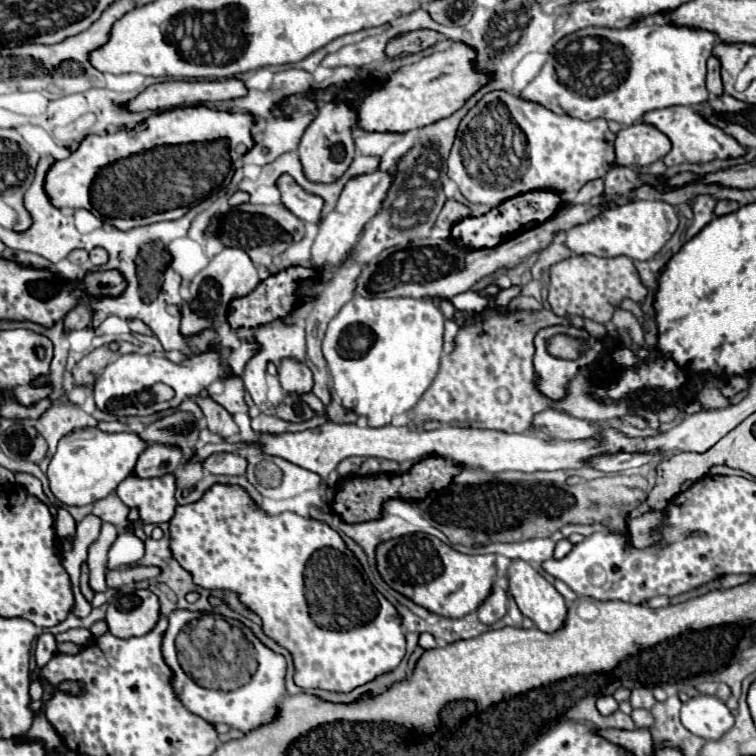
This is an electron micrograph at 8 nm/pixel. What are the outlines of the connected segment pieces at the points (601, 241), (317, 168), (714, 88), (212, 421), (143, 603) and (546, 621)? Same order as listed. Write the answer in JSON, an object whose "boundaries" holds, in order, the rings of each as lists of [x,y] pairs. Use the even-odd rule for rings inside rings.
{"boundaries":[[[[627,201],[599,213],[589,223],[575,225],[567,231],[565,245],[577,255],[597,255],[597,257],[617,257],[627,255],[629,259],[649,261],[675,233],[679,225],[675,207],[665,201]]],[[[323,103],[323,107],[319,107],[317,117],[307,127],[297,149],[303,165],[303,173],[309,181],[329,185],[335,183],[349,169],[355,155],[355,147],[351,139],[353,127],[355,127],[355,111],[351,111],[347,103]]],[[[711,57],[707,61],[707,89],[717,97],[723,95],[723,83],[721,83],[721,75],[719,75],[719,61],[715,57]]],[[[211,397],[199,399],[199,407],[203,409],[203,413],[207,417],[207,427],[211,433],[219,435],[221,439],[239,435],[239,427],[235,425],[233,417],[223,407],[219,407],[219,403],[215,403]]],[[[133,585],[119,589],[109,601],[107,625],[109,633],[121,639],[147,635],[159,621],[159,599],[149,589],[135,589]]],[[[517,559],[513,561],[511,569],[509,569],[509,593],[515,597],[519,611],[529,617],[537,629],[541,629],[543,633],[555,633],[559,631],[565,621],[567,621],[567,601],[565,597],[543,577],[539,575],[529,563]]]]}

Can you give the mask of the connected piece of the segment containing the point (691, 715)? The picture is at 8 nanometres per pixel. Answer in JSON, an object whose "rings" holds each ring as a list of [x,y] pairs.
{"rings":[[[697,695],[683,703],[681,723],[703,739],[721,739],[733,727],[733,713],[721,699]]]}

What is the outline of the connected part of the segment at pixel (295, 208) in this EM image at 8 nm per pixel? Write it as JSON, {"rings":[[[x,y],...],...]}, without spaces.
{"rings":[[[283,175],[279,179],[279,191],[281,191],[281,201],[283,205],[297,215],[303,221],[309,223],[319,223],[321,219],[321,209],[323,209],[323,199],[319,199],[317,195],[307,195],[293,179],[287,179],[287,175]]]}

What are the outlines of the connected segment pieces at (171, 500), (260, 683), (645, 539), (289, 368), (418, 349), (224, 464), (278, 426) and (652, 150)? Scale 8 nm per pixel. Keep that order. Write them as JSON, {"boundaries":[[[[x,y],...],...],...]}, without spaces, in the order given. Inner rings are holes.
{"boundaries":[[[[129,475],[117,487],[117,495],[127,507],[139,511],[139,517],[145,525],[161,525],[171,521],[177,507],[175,491],[175,475],[161,475],[151,479]]],[[[177,609],[173,611],[169,617],[169,627],[165,631],[165,637],[163,637],[163,657],[165,657],[165,663],[171,667],[173,675],[175,675],[175,693],[179,695],[179,699],[183,701],[183,705],[203,717],[205,721],[209,723],[227,723],[243,733],[251,731],[251,729],[257,729],[259,725],[263,723],[269,723],[277,711],[277,703],[279,699],[285,697],[285,657],[269,651],[267,647],[263,647],[261,643],[257,643],[255,651],[257,651],[257,671],[255,675],[251,677],[251,681],[235,691],[211,691],[211,689],[205,689],[205,687],[199,687],[181,667],[179,667],[179,661],[177,661],[177,651],[175,651],[175,635],[179,635],[179,631],[191,621],[195,619],[195,613],[193,611],[185,611],[185,609]]],[[[647,511],[629,521],[631,539],[635,547],[647,547],[647,543],[655,543],[659,535],[651,535],[651,527],[657,527],[663,521],[663,511]]],[[[283,359],[281,367],[279,367],[279,381],[287,393],[303,395],[303,393],[313,391],[311,369],[305,363],[299,363],[293,359]]],[[[355,295],[349,303],[345,303],[331,319],[323,339],[323,355],[333,377],[335,393],[339,393],[343,407],[367,417],[369,427],[389,425],[395,415],[413,409],[437,375],[443,355],[443,323],[443,313],[431,301],[419,301],[411,297],[365,299]]],[[[213,453],[205,459],[205,469],[217,475],[245,475],[247,459],[233,453]]],[[[259,413],[251,419],[251,427],[253,431],[257,433],[271,433],[271,435],[279,435],[279,433],[287,433],[287,431],[305,431],[305,429],[313,429],[317,425],[321,425],[323,421],[328,421],[327,414],[315,415],[313,419],[309,421],[301,421],[301,423],[289,423],[289,421],[283,421],[275,415],[265,415],[265,413]]],[[[635,123],[635,125],[629,125],[617,133],[617,139],[615,139],[617,159],[615,161],[625,167],[647,167],[647,165],[655,163],[657,159],[663,159],[669,153],[669,149],[671,149],[671,141],[655,125]]]]}

